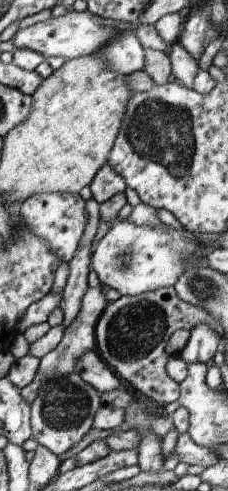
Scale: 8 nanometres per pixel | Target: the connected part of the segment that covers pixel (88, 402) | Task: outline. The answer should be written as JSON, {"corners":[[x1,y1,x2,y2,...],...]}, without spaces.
{"corners":[[76,373,49,378,41,383,39,394,31,405,32,438,60,456,78,444,93,426,97,410,102,406,100,392]]}

